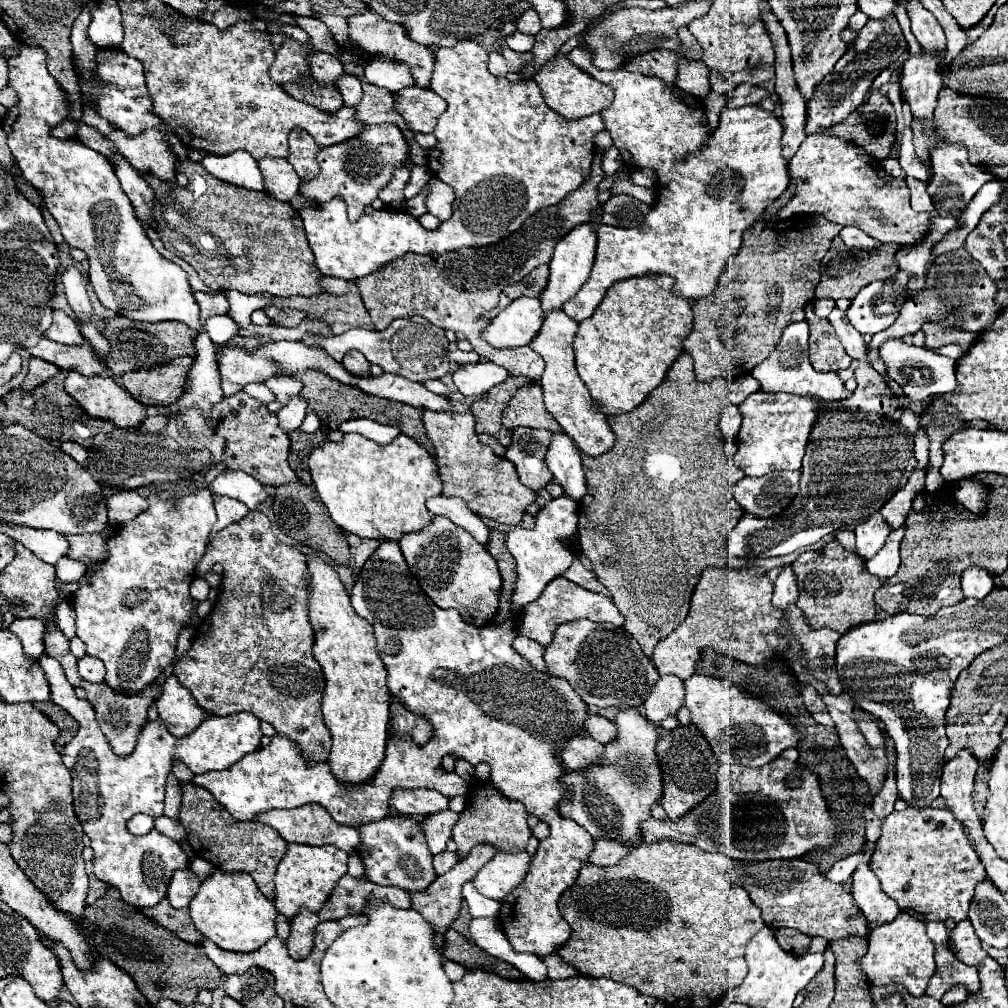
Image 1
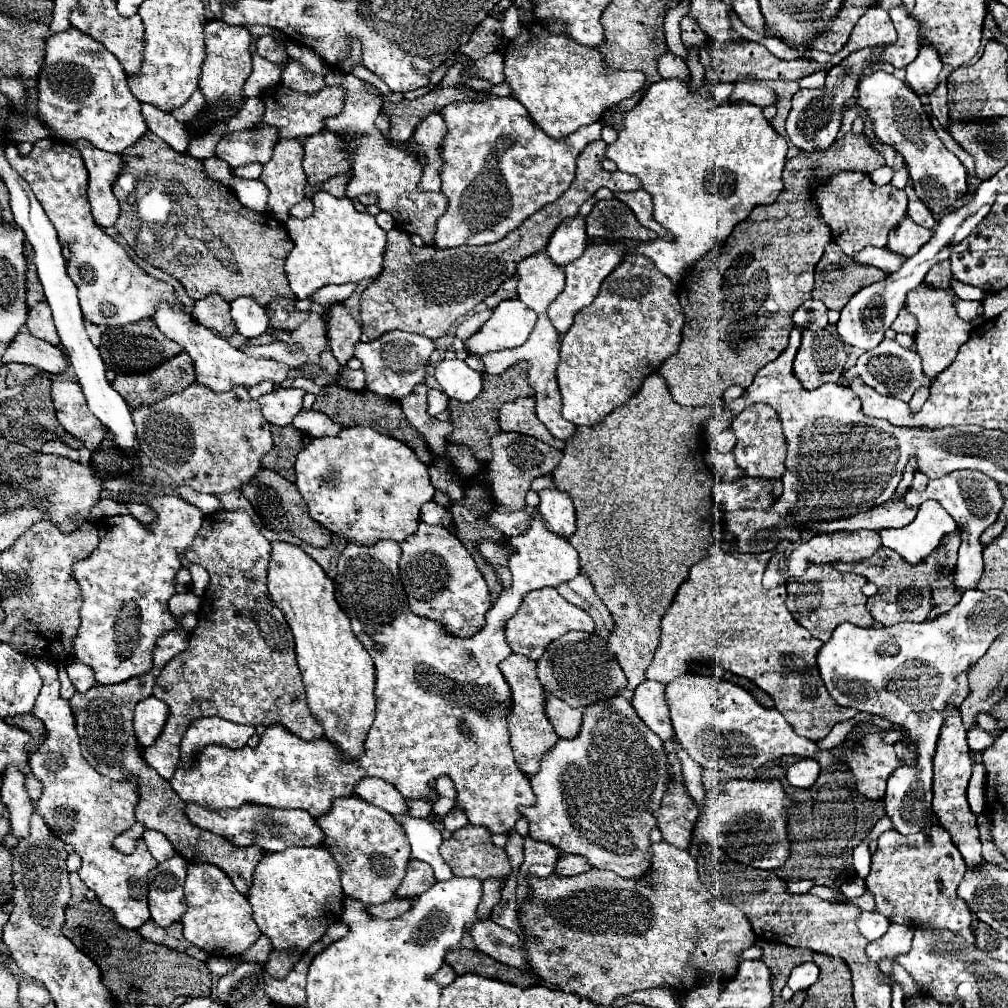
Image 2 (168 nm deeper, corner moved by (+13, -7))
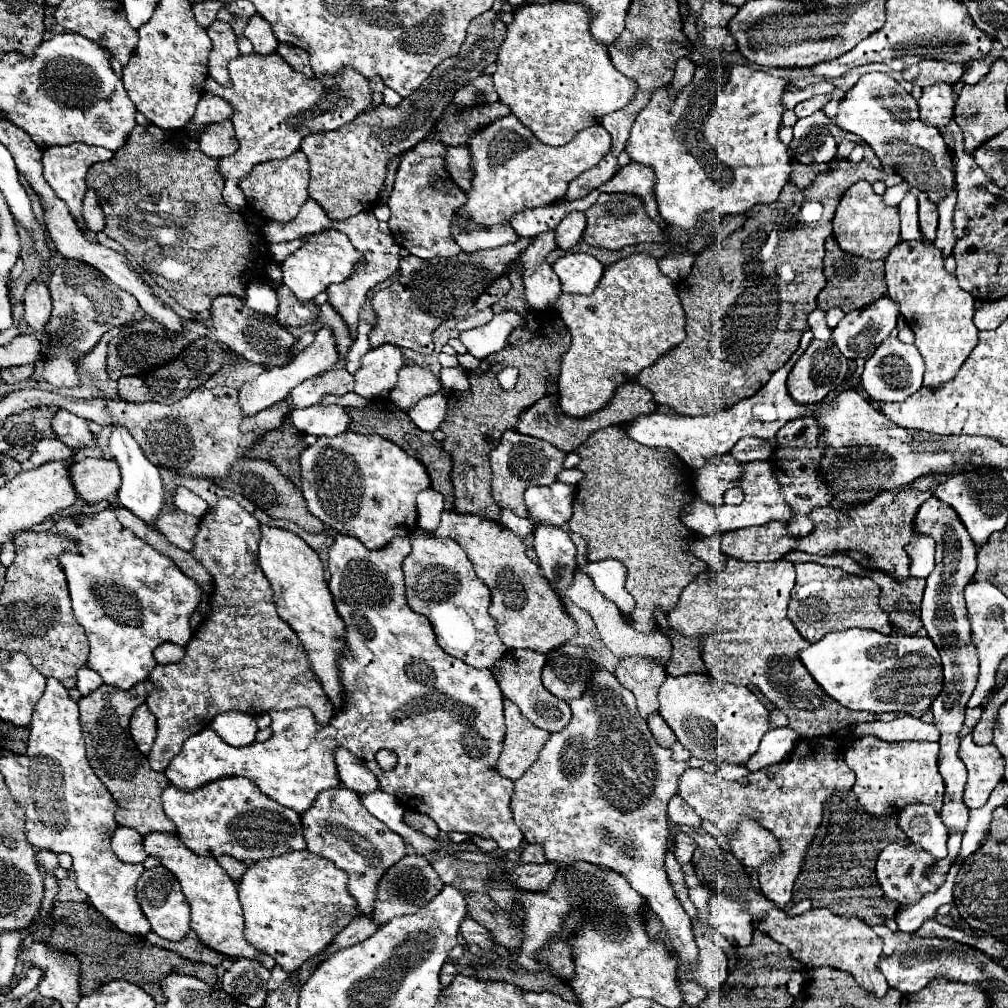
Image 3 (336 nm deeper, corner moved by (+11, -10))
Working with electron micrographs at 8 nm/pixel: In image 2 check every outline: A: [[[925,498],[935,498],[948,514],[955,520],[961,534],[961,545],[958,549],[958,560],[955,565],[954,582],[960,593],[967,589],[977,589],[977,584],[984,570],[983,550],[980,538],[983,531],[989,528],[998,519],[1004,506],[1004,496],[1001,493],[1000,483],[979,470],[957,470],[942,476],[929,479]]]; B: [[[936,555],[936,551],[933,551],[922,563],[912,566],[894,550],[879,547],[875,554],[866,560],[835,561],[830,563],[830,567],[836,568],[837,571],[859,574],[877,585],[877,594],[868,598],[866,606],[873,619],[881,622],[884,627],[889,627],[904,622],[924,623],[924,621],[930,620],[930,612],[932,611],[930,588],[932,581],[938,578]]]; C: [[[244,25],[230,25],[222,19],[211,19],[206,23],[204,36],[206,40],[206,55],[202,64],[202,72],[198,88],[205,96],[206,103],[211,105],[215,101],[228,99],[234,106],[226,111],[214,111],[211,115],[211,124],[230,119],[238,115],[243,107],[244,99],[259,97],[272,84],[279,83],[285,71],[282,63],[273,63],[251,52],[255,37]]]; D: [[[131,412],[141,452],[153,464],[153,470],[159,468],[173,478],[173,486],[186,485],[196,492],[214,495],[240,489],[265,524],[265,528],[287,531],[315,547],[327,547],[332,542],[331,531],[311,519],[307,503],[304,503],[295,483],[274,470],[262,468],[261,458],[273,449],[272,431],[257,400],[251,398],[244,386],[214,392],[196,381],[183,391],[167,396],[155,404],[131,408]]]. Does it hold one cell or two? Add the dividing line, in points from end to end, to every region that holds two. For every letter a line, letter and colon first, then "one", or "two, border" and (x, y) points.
A: one
B: one
C: two, border (252, 52), (250, 54), (250, 74), (242, 86), (244, 98)
D: two, border (262, 468), (250, 478), (240, 489)

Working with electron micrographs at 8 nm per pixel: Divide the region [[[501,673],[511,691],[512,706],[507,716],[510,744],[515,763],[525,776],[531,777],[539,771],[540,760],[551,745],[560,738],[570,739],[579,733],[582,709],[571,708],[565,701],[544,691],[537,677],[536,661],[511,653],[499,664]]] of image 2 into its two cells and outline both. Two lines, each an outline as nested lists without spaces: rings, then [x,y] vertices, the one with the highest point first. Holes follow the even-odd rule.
[[[511,653],[501,661],[499,668],[508,684],[508,691],[511,691],[512,706],[507,716],[507,723],[514,760],[517,768],[524,772],[525,776],[531,777],[539,771],[543,754],[559,740],[559,737],[556,736],[547,715],[544,715],[545,691],[537,677],[536,661]]]
[[[546,691],[544,715],[547,715],[557,737],[570,739],[579,733],[582,709],[571,708],[565,701]]]

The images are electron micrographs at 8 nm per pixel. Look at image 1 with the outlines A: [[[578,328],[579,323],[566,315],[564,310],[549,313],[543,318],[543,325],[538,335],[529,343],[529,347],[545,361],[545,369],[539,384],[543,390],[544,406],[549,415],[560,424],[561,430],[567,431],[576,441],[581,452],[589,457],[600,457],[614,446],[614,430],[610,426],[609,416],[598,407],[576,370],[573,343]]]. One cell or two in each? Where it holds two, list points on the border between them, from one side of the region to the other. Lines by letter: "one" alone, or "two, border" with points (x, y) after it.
A: one

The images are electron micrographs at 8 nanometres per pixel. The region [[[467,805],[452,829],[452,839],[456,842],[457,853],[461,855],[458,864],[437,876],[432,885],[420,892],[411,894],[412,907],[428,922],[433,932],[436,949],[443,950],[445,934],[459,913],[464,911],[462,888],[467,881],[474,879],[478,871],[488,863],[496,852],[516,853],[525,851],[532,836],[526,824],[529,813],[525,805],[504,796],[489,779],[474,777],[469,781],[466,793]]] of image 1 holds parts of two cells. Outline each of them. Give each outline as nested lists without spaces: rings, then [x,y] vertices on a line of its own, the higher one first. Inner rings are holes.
[[[474,777],[469,781],[466,793],[467,805],[452,829],[452,839],[456,842],[457,853],[464,858],[474,847],[481,843],[495,845],[498,852],[516,853],[525,851],[532,836],[530,827],[526,824],[529,813],[525,805],[504,796],[489,779]]]
[[[487,843],[474,845],[468,854],[458,861],[458,864],[455,867],[450,869],[450,871],[447,871],[447,873],[437,876],[434,883],[429,885],[427,889],[411,894],[413,909],[415,909],[417,913],[420,913],[423,919],[428,922],[432,928],[433,940],[437,950],[443,950],[447,929],[451,927],[450,925],[456,920],[459,913],[464,911],[465,905],[462,896],[464,884],[467,881],[474,879],[478,871],[488,863],[492,856],[496,855],[496,852],[498,852],[498,848],[496,848],[495,845]]]

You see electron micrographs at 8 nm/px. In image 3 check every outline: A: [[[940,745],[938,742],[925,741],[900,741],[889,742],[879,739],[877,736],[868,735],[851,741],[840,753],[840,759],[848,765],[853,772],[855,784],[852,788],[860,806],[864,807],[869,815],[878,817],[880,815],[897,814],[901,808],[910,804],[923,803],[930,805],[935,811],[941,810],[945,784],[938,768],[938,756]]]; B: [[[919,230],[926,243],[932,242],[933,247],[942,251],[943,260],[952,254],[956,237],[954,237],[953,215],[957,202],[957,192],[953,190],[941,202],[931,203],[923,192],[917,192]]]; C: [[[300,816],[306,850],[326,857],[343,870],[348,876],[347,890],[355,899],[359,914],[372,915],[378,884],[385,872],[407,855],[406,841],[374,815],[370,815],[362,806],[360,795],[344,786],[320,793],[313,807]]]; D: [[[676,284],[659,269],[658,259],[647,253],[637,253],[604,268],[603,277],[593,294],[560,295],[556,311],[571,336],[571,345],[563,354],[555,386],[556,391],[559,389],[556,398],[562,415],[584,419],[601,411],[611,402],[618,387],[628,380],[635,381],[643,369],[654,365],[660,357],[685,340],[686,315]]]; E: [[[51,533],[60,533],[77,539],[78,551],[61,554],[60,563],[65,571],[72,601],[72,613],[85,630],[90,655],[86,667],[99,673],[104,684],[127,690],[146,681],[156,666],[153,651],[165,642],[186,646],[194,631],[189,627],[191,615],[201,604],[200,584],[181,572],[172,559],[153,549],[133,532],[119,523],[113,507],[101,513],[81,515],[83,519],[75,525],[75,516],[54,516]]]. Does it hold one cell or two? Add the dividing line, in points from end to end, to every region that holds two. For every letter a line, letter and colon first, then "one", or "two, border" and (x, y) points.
A: one
B: two, border (936, 204), (937, 228), (932, 242)
C: one
D: one
E: one

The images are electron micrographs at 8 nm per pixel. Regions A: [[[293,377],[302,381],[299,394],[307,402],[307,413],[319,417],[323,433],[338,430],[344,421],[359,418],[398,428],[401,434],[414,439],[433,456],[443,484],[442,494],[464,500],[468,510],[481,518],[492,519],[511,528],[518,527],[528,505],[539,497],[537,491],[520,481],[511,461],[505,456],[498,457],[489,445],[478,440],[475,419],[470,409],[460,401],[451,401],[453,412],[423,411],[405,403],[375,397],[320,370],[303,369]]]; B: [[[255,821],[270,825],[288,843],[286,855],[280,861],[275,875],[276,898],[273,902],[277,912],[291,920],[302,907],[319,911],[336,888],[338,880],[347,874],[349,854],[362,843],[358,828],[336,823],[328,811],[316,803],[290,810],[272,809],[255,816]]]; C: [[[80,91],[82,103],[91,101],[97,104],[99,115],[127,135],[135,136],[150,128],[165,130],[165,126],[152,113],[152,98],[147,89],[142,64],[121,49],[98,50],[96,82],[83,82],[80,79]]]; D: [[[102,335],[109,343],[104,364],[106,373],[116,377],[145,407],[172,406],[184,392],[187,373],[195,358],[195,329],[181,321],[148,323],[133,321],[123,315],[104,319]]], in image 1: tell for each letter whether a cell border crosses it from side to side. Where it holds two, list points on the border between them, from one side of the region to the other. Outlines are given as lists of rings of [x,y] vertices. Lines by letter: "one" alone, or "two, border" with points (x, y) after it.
A: two, border (424, 411), (421, 421), (425, 434), (434, 447), (434, 456)
B: two, border (288, 843), (331, 844), (342, 848), (348, 854)
C: one
D: two, border (193, 358), (186, 355), (177, 356), (165, 364), (140, 370), (131, 370), (116, 377)

